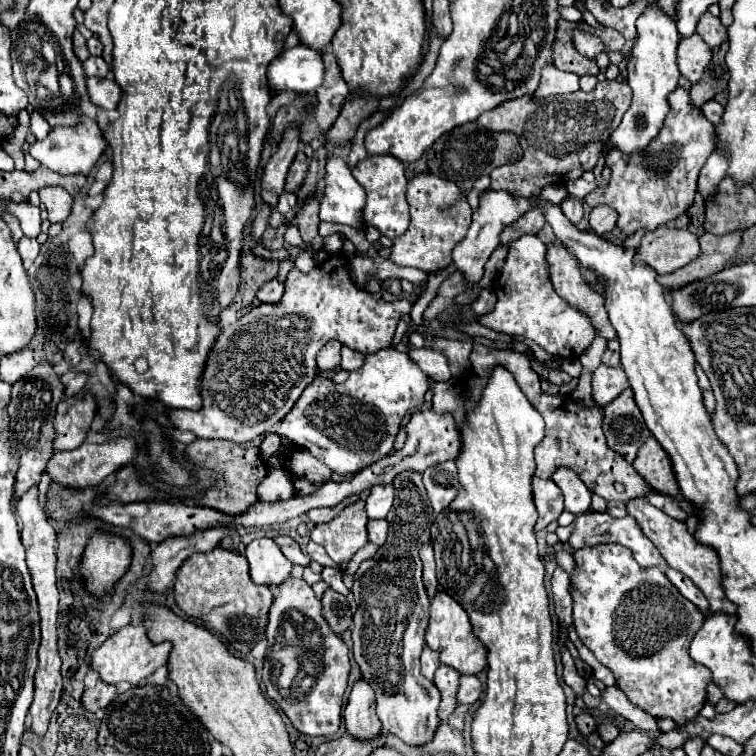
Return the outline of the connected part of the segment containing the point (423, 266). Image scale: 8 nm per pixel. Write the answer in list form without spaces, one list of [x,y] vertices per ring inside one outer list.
[[[422,172],[408,182],[406,200],[410,204],[410,228],[392,240],[390,260],[398,266],[418,268],[426,274],[444,270],[452,264],[452,248],[466,236],[472,210],[466,196],[450,180],[442,180],[432,172]]]

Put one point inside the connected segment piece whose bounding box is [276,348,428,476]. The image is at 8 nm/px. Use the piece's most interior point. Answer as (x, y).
(349, 426)

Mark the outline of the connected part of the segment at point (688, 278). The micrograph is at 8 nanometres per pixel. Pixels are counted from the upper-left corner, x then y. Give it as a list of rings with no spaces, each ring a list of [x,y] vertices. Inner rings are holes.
[[[738,230],[738,232],[732,232],[732,234],[724,234],[724,236],[714,236],[714,234],[708,234],[708,232],[706,232],[704,236],[700,236],[700,250],[702,250],[700,256],[698,256],[692,264],[684,266],[684,268],[680,268],[680,270],[668,274],[668,276],[658,276],[658,282],[660,282],[664,288],[680,288],[680,286],[684,286],[684,284],[688,284],[688,282],[700,280],[702,276],[712,276],[712,274],[716,274],[716,272],[720,272],[720,270],[732,266],[740,244],[742,244],[742,232],[740,232],[740,230]]]

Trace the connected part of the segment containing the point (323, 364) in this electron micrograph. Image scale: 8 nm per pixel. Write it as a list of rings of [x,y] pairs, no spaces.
[[[330,340],[322,346],[322,350],[316,356],[316,364],[320,372],[330,372],[340,366],[340,348],[342,344],[338,340]]]

